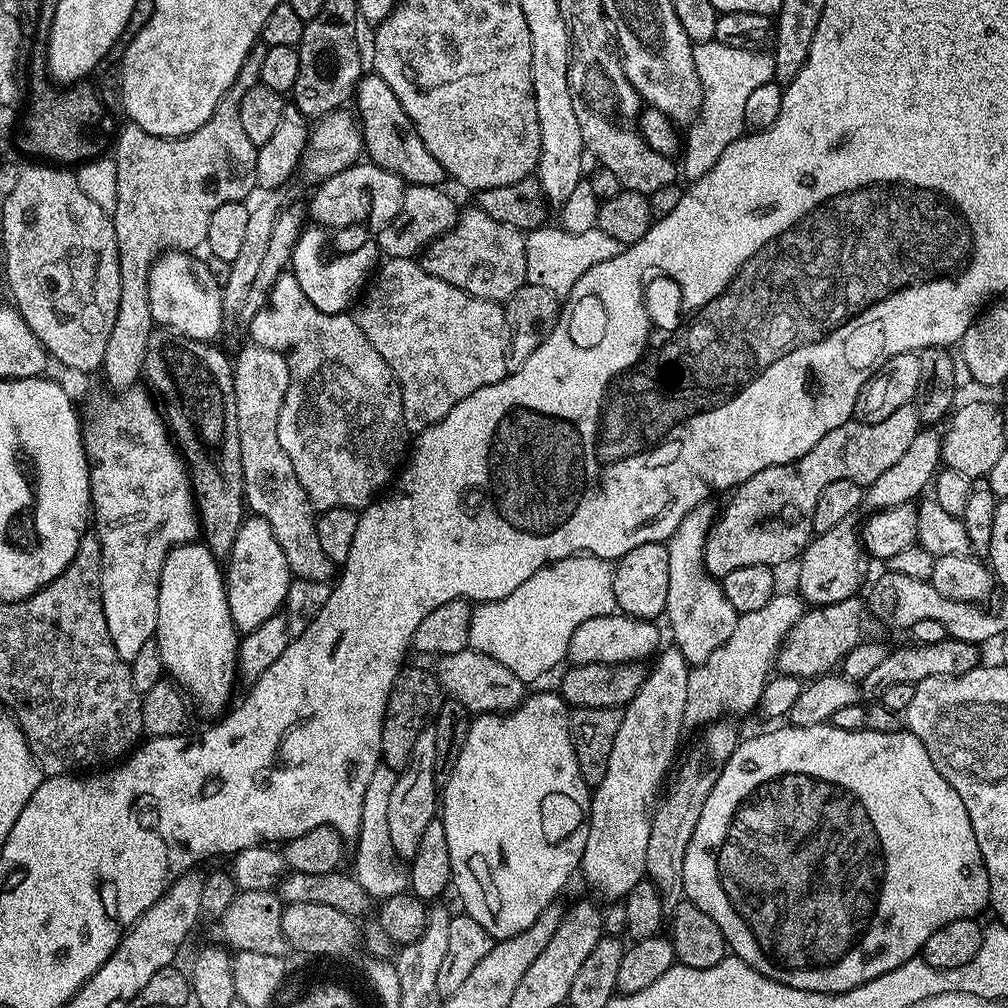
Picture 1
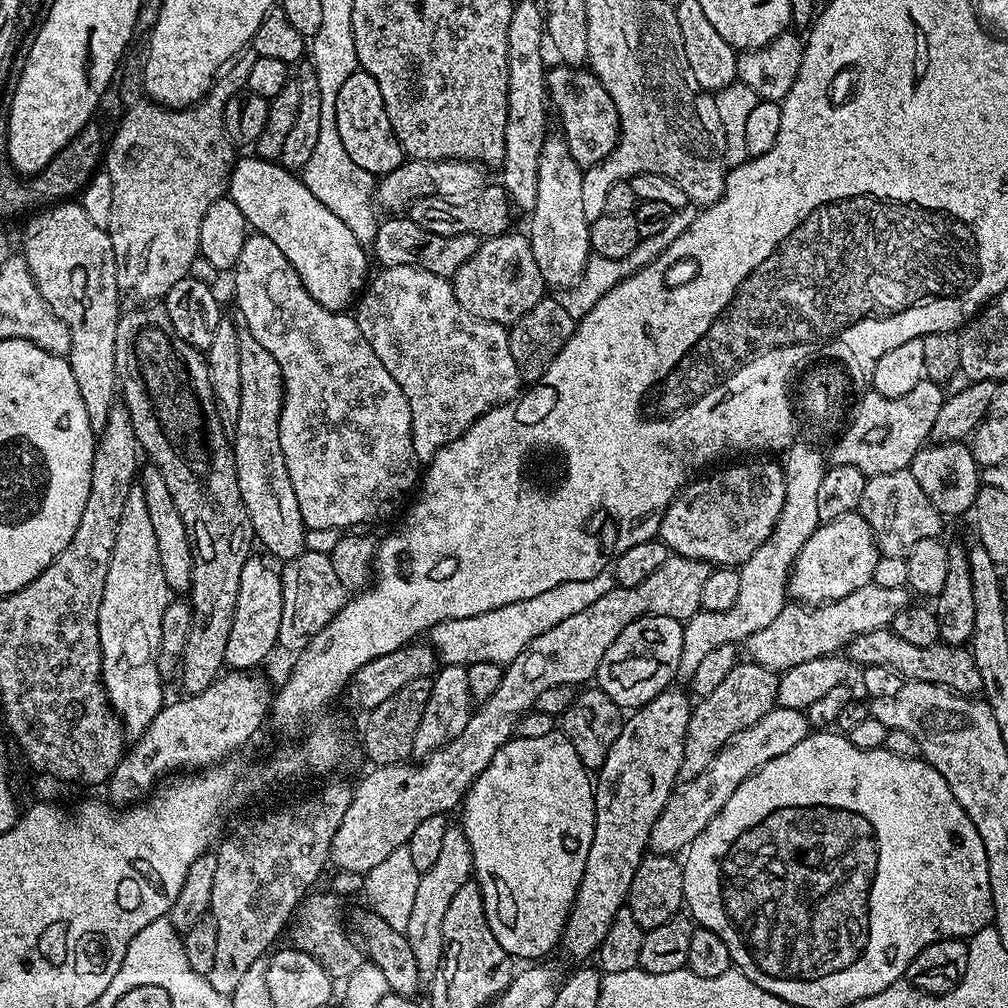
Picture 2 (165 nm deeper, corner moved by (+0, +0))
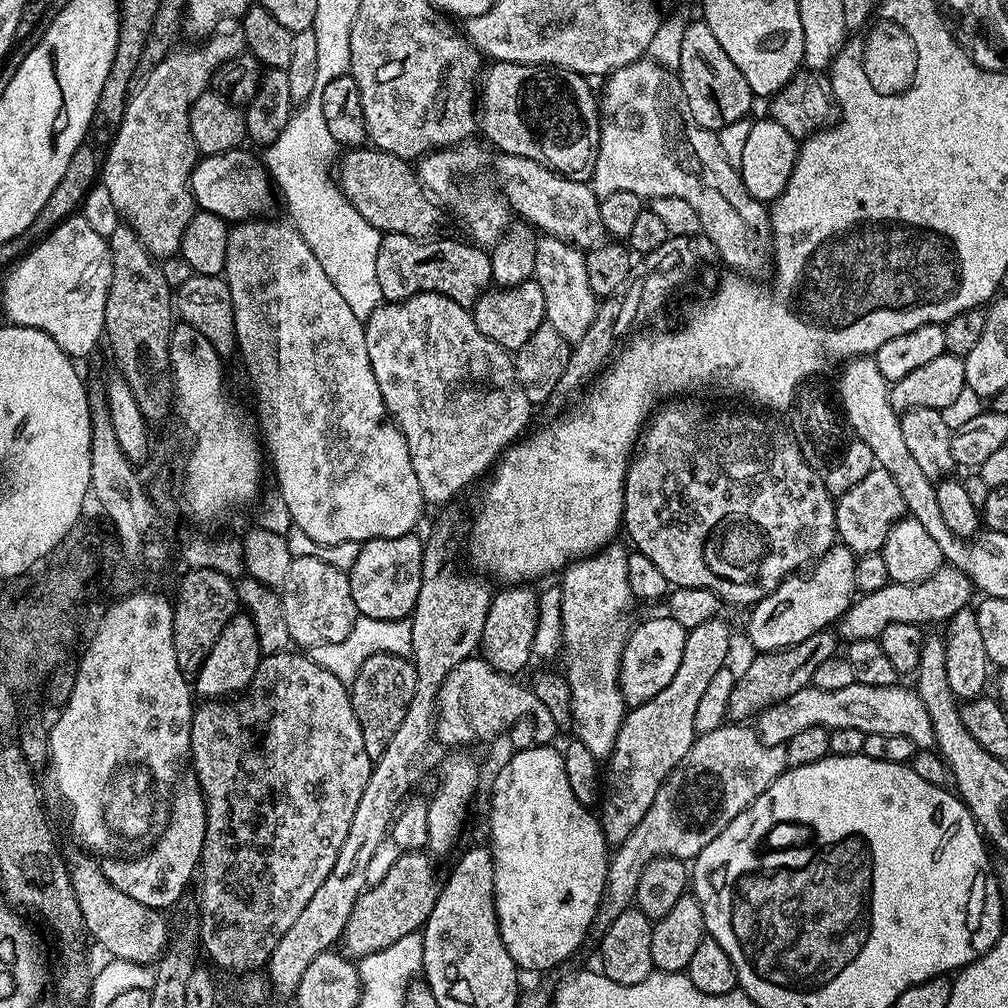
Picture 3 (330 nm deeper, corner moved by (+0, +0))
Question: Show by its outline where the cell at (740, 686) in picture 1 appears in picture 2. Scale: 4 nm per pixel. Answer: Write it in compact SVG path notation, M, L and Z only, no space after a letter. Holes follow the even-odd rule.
M870 583L862 586L862 590L854 590L854 594L846 594L846 598L831 600L829 604L809 606L799 602L785 603L770 626L748 637L747 659L781 674L810 659L835 656L858 634L870 634L870 630L889 627L895 615L910 604L908 596L907 587L887 588Z

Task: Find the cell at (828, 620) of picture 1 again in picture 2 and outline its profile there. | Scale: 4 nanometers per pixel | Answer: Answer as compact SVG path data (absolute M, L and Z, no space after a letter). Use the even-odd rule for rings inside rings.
M891 627L870 630L870 634L858 634L847 644L846 656L853 665L860 664L864 668L890 666L898 670L898 674L905 680L930 682L961 694L976 694L982 689L982 674L978 674L978 662L974 662L967 647L943 642L930 646L914 646L892 632Z

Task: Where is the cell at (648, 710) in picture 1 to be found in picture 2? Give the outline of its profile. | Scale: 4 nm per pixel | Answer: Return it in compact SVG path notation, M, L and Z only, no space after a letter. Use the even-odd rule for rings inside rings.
M820 362L811 365L806 371L808 372L801 378L797 390L796 387L794 390L794 410L798 427L794 441L785 453L786 462L783 461L782 464L784 470L782 513L776 520L776 525L770 534L770 538L766 538L766 542L762 546L758 546L758 550L754 550L754 554L750 554L750 558L745 564L739 565L738 590L730 610L722 610L721 612L701 610L694 613L689 620L683 621L684 633L682 634L681 657L678 658L675 675L680 680L681 678L684 679L684 682L692 681L694 670L698 670L699 663L702 662L702 658L706 658L706 654L710 654L710 650L739 645L739 640L740 643L747 641L748 637L755 634L758 630L762 630L763 627L770 626L770 622L774 622L774 618L778 618L778 614L786 603L788 578L794 562L798 558L802 546L806 546L810 534L814 534L814 530L819 528L822 523L818 518L818 489L819 483L825 477L828 462L825 451L823 454L818 446L822 446L825 443L826 446L829 443L828 437L832 435L832 437L835 437L843 429L847 421L849 411L848 394L850 392L848 380L850 381L850 376L841 365L834 362Z

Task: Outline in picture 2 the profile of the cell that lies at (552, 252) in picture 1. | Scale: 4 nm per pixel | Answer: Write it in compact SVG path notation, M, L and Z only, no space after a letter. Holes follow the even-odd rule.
M692 208L673 209L670 218L667 220L667 226L652 236L641 237L639 244L634 246L634 250L630 254L626 254L624 258L610 259L595 254L591 255L584 266L583 274L576 283L559 295L560 304L573 319L579 320L584 317L597 304L597 300L602 294L610 291L618 282L632 275L638 269L652 264L657 257L664 253L673 244L675 238L680 237L689 229L696 213L697 211Z

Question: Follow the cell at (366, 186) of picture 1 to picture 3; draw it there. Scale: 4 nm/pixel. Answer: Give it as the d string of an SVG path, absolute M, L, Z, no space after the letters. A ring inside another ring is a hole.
M510 153L496 157L494 172L500 175L498 184L504 199L508 201L511 211L518 212L521 215L519 217L531 224L533 229L539 230L544 236L565 240L581 250L591 250L605 239L600 200L583 179L572 180L547 165L531 161L530 158Z

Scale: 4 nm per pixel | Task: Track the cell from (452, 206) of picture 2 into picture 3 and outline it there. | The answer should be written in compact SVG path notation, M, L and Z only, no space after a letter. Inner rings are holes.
M375 146L353 147L344 153L338 164L338 183L344 197L352 203L354 210L358 210L358 214L362 214L362 218L366 218L366 222L370 222L370 226L377 228L381 234L397 232L407 236L432 238L439 233L436 231L440 228L441 205L425 192L419 176L416 175L415 167L409 161L389 152L381 152Z

